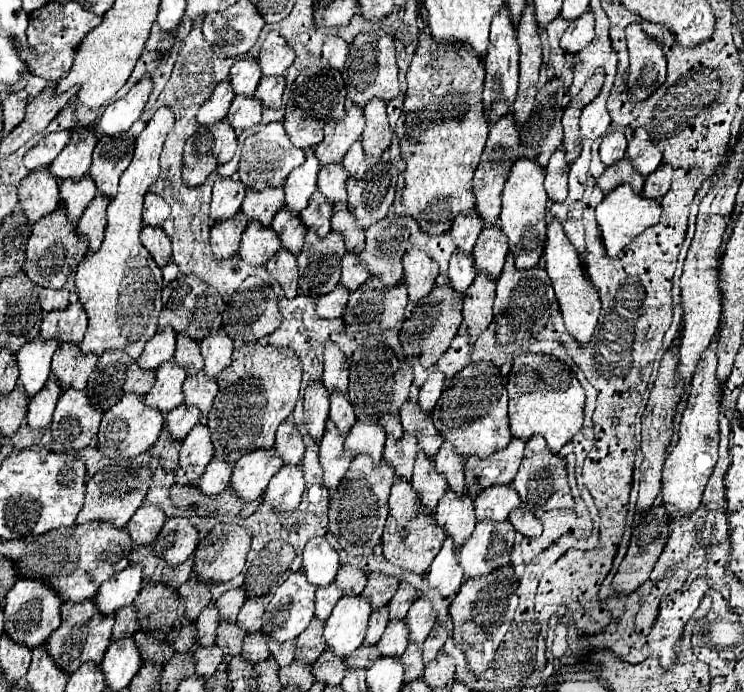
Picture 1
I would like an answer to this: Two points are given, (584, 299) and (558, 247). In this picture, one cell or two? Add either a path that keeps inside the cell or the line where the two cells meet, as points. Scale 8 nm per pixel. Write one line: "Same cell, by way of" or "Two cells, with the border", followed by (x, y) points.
Same cell, by way of (568, 272)

